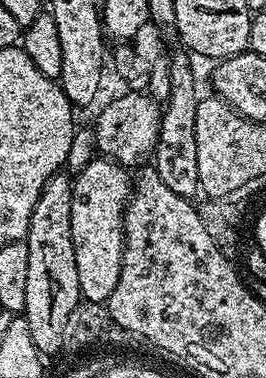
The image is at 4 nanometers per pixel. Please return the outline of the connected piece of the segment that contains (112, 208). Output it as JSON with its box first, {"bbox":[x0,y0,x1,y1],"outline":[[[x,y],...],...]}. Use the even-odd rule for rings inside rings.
{"bbox":[73,158,129,304],"outline":[[[106,158],[93,159],[73,180],[73,254],[77,258],[77,282],[79,295],[83,300],[92,300],[98,304],[107,301],[113,294],[113,286],[121,276],[121,258],[123,257],[123,209],[129,195],[129,172],[122,164]]]}

